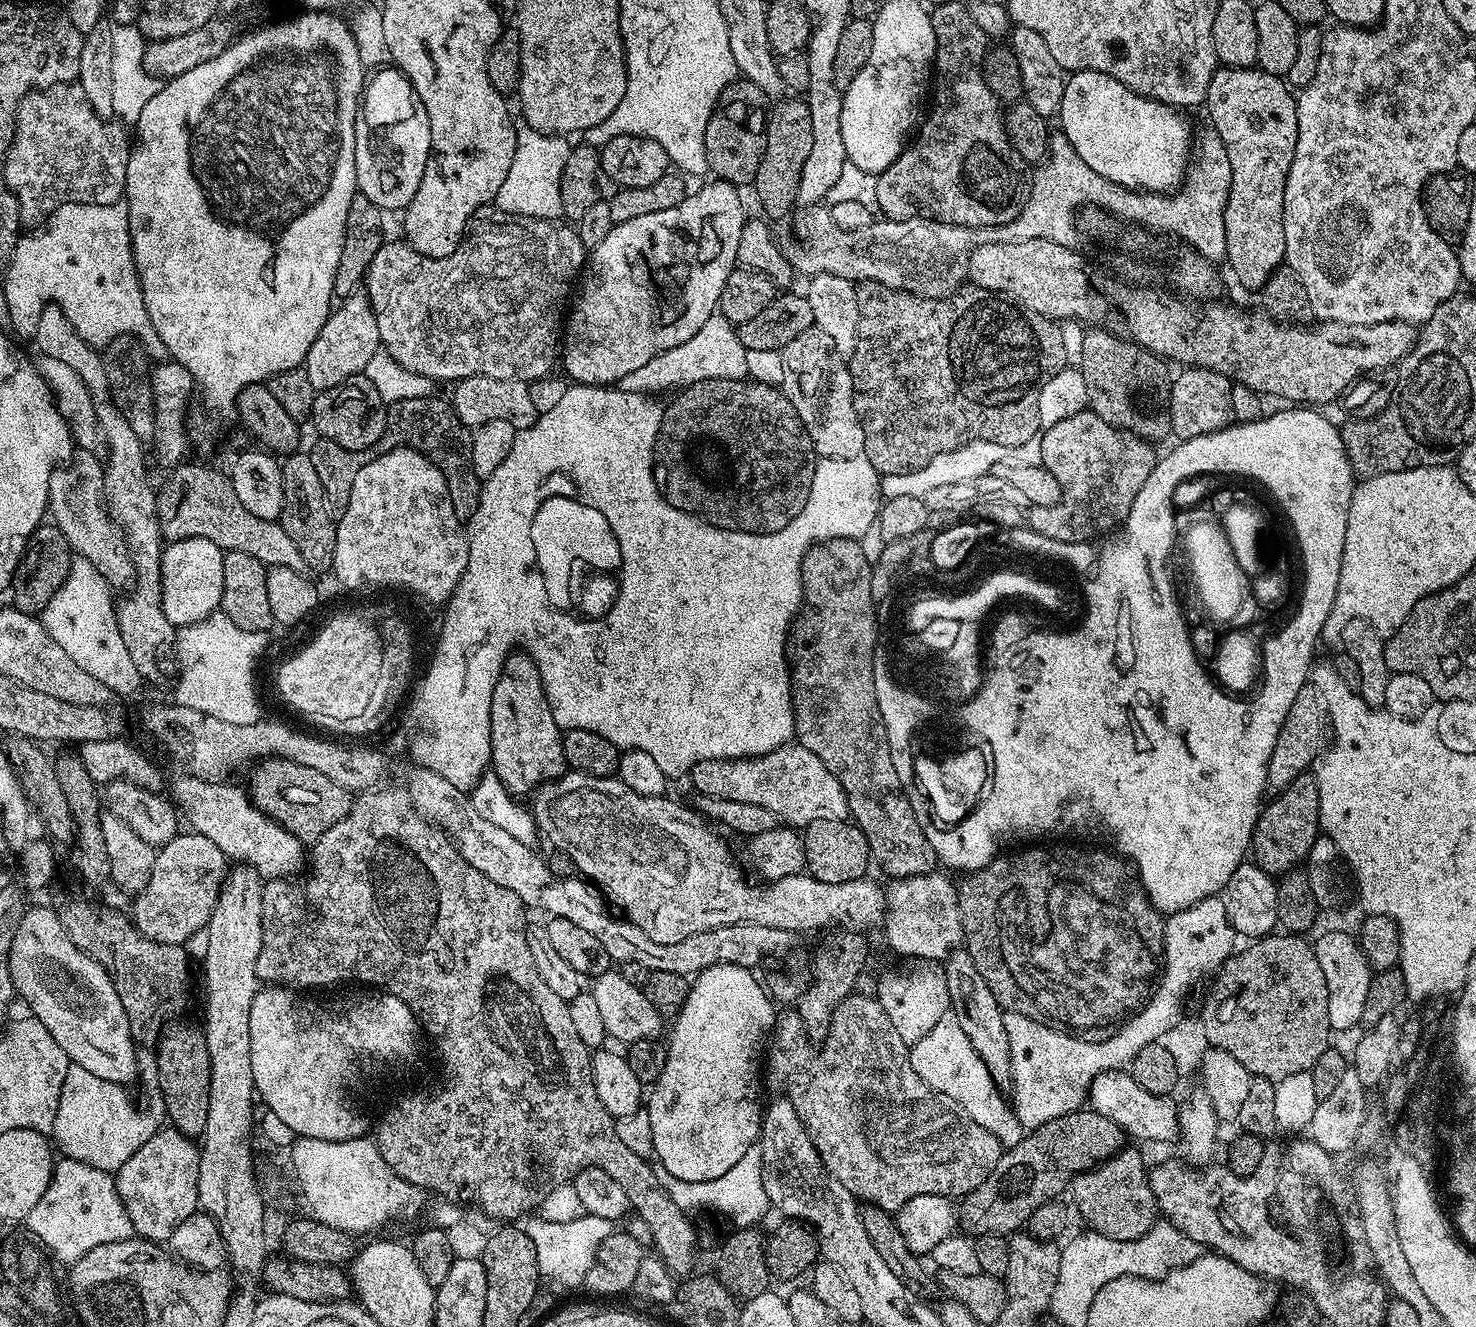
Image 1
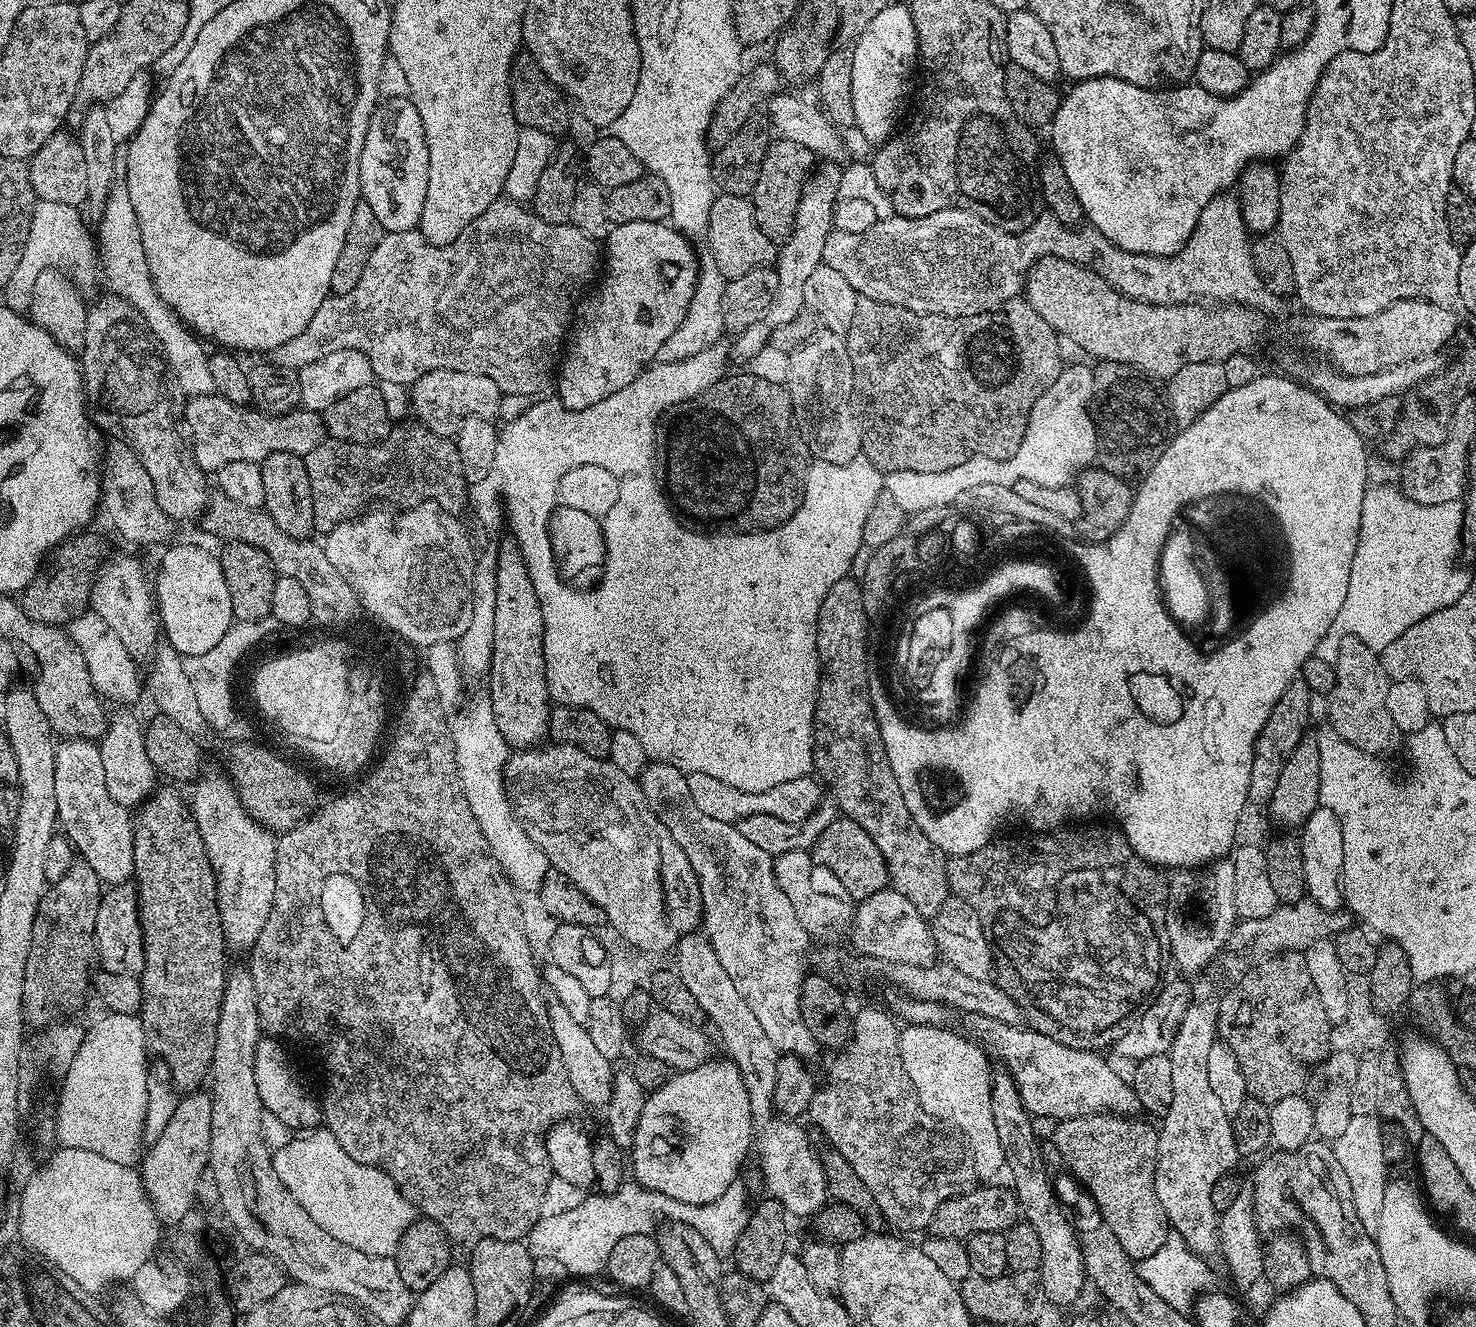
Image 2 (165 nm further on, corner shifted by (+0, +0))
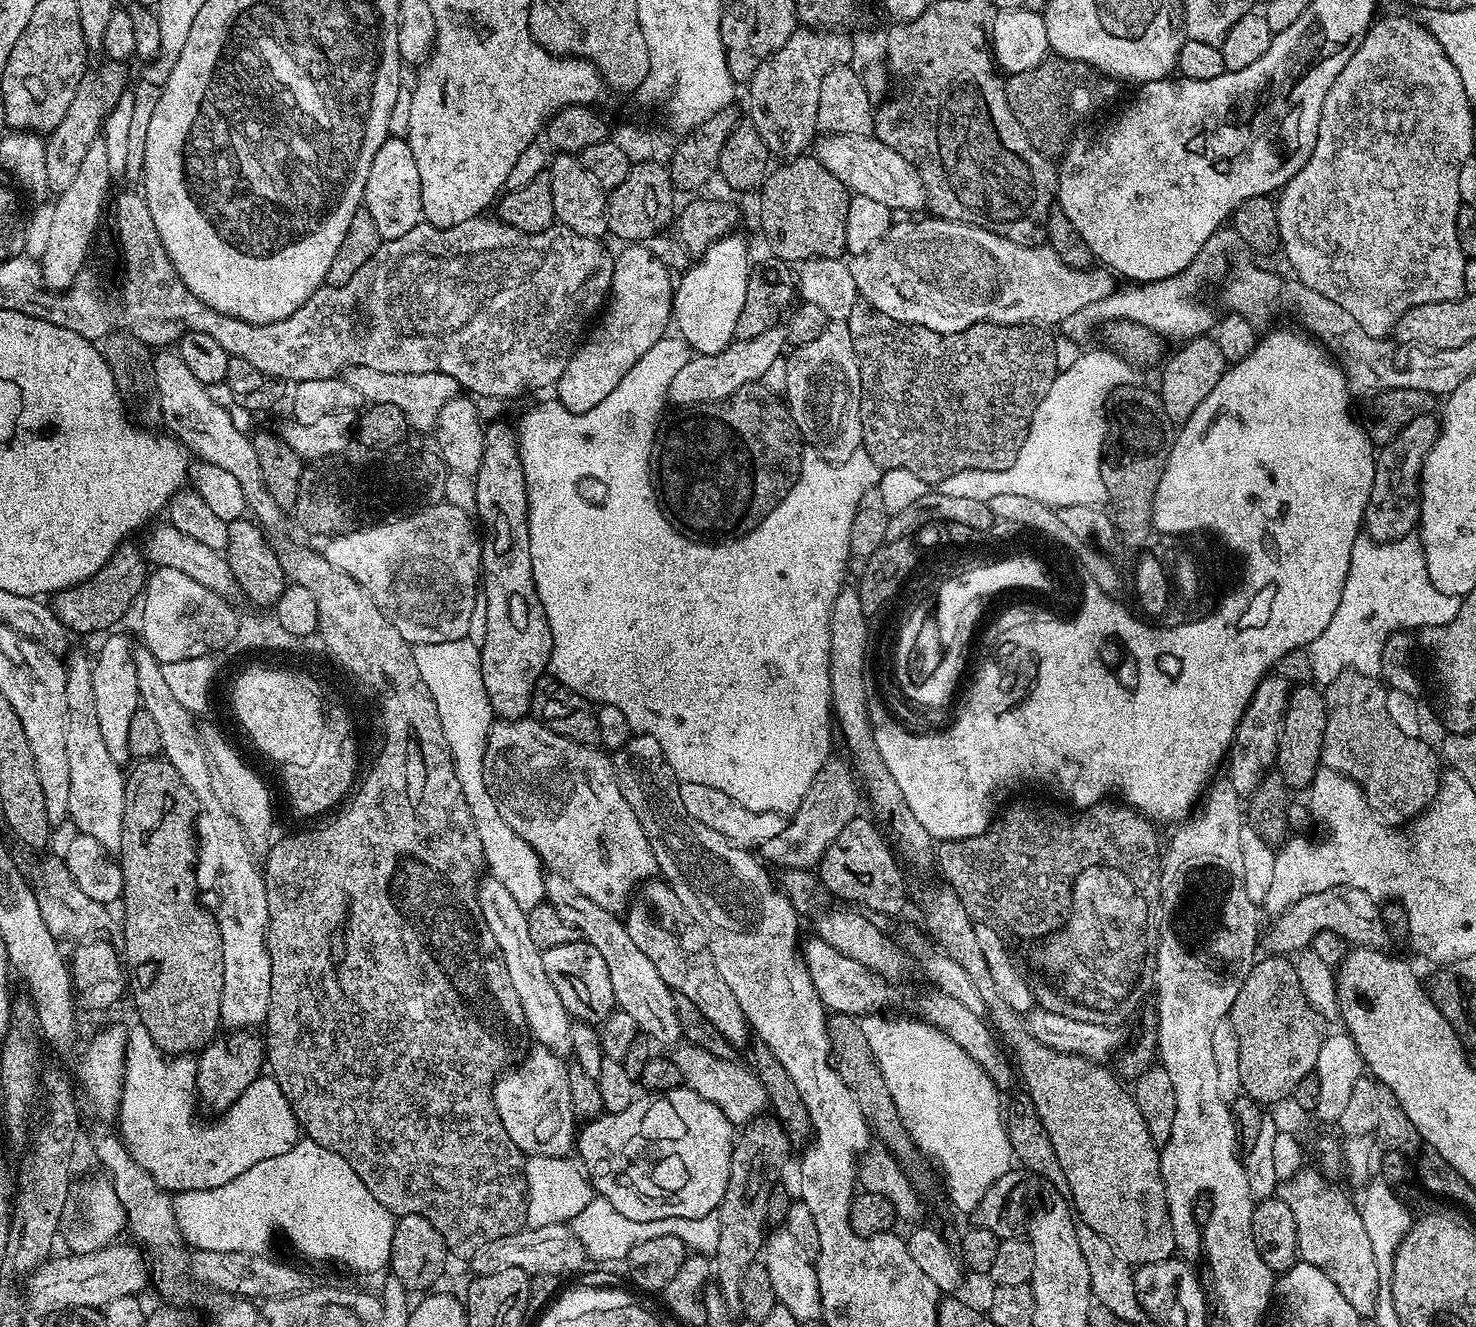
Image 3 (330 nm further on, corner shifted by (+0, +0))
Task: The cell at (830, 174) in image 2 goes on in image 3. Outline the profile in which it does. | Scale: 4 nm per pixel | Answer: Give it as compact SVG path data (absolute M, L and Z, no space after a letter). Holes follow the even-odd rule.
M777 326L766 330L766 334L758 334L758 338L735 339L726 346L726 350L718 354L693 355L686 366L682 366L678 374L674 374L674 382L670 382L668 387L668 400L671 403L684 404L680 406L703 406L745 391L762 380L766 370L773 365L775 359L782 356L785 348L785 329Z

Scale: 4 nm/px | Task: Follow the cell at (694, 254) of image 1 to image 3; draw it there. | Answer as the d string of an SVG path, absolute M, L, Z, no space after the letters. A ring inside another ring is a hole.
M632 242L615 257L612 265L612 287L606 301L606 311L603 313L604 325L596 333L589 335L576 349L576 353L566 362L566 370L562 370L562 378L554 386L555 399L567 412L588 412L595 404L602 402L622 382L622 378L654 346L654 342L665 339L667 328L672 319L672 293L674 291L674 276L668 273L668 268L654 253L640 242Z

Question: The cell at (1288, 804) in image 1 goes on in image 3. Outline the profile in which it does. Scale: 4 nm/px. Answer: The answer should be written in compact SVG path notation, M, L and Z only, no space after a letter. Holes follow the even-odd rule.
M1311 683L1293 687L1288 699L1288 709L1282 722L1282 734L1278 738L1278 754L1275 771L1282 774L1289 789L1307 789L1322 766L1322 742L1326 738L1326 706L1324 694Z

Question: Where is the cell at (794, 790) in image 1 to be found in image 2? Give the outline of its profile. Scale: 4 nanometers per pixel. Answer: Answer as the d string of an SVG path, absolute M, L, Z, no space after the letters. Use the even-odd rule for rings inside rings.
M689 772L687 778L688 793L690 798L694 798L694 806L698 806L702 814L707 814L710 818L718 818L718 822L727 824L735 825L750 814L774 814L774 818L782 822L802 824L806 818L810 818L810 814L814 814L822 799L821 781L811 775L782 782L782 786L774 786L765 792L734 790L734 786L726 786L726 782L718 782L718 778L710 778L710 774L701 772Z

